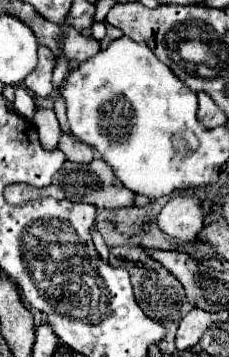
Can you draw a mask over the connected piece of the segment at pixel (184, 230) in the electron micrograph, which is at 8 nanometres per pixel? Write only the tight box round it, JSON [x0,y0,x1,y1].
[157,194,203,242]

